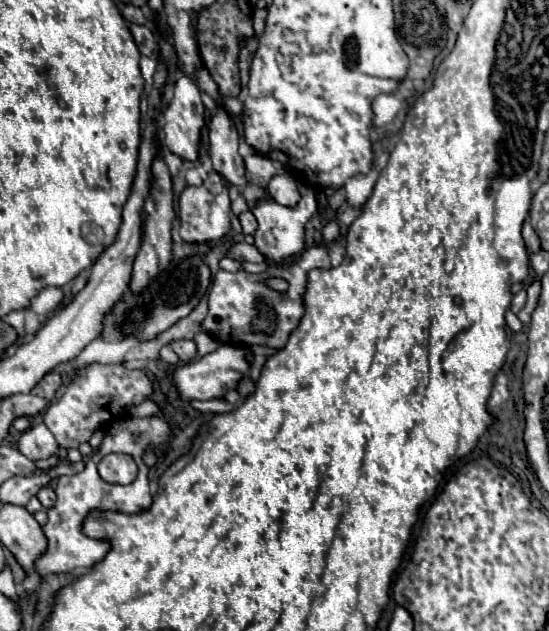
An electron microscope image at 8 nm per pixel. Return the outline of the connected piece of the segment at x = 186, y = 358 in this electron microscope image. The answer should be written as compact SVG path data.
M174 340L170 342L170 348L178 354L182 362L192 362L196 358L196 344L192 340Z

